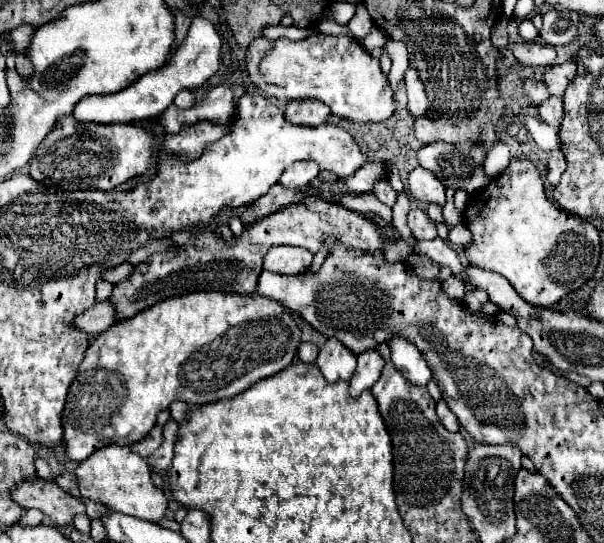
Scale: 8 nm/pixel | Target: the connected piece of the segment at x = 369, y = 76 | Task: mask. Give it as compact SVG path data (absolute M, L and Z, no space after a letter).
M318 33L296 43L290 39L270 41L260 37L250 43L246 61L252 83L276 99L318 99L330 107L332 115L350 121L382 123L396 111L394 91L380 69L380 61L350 35L334 37Z

